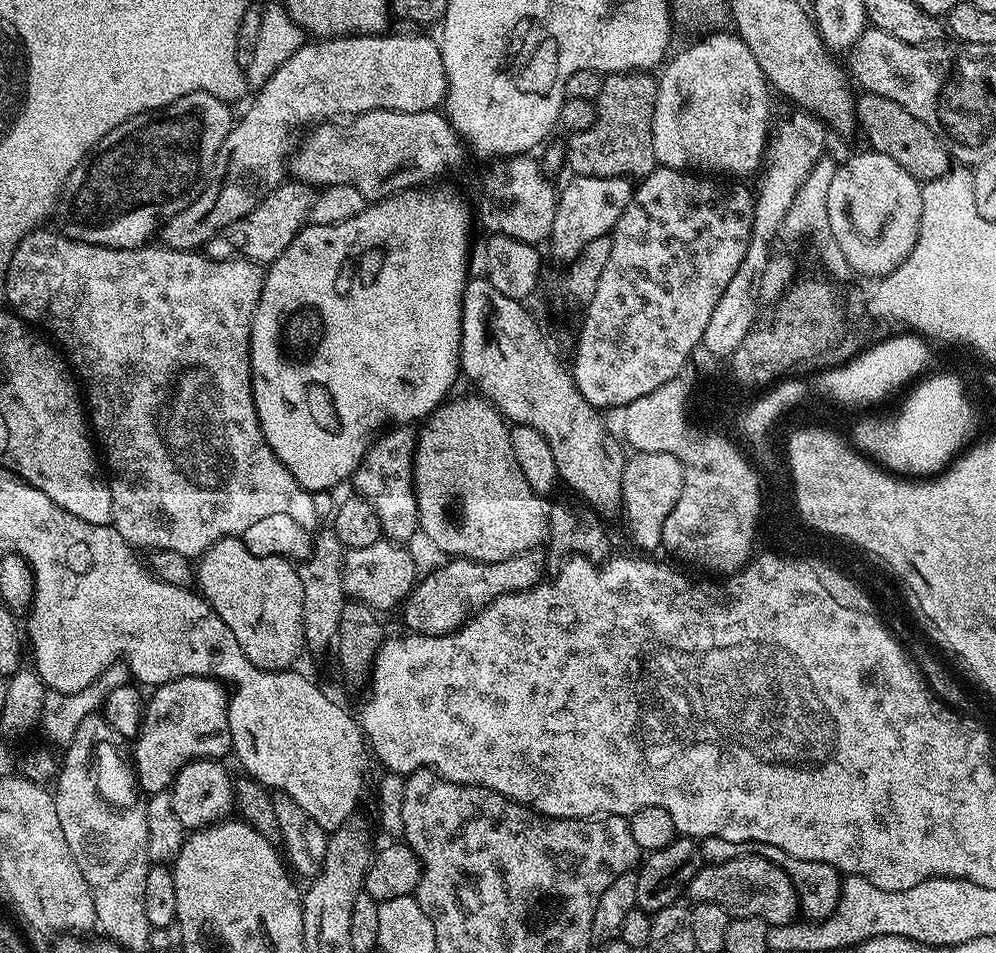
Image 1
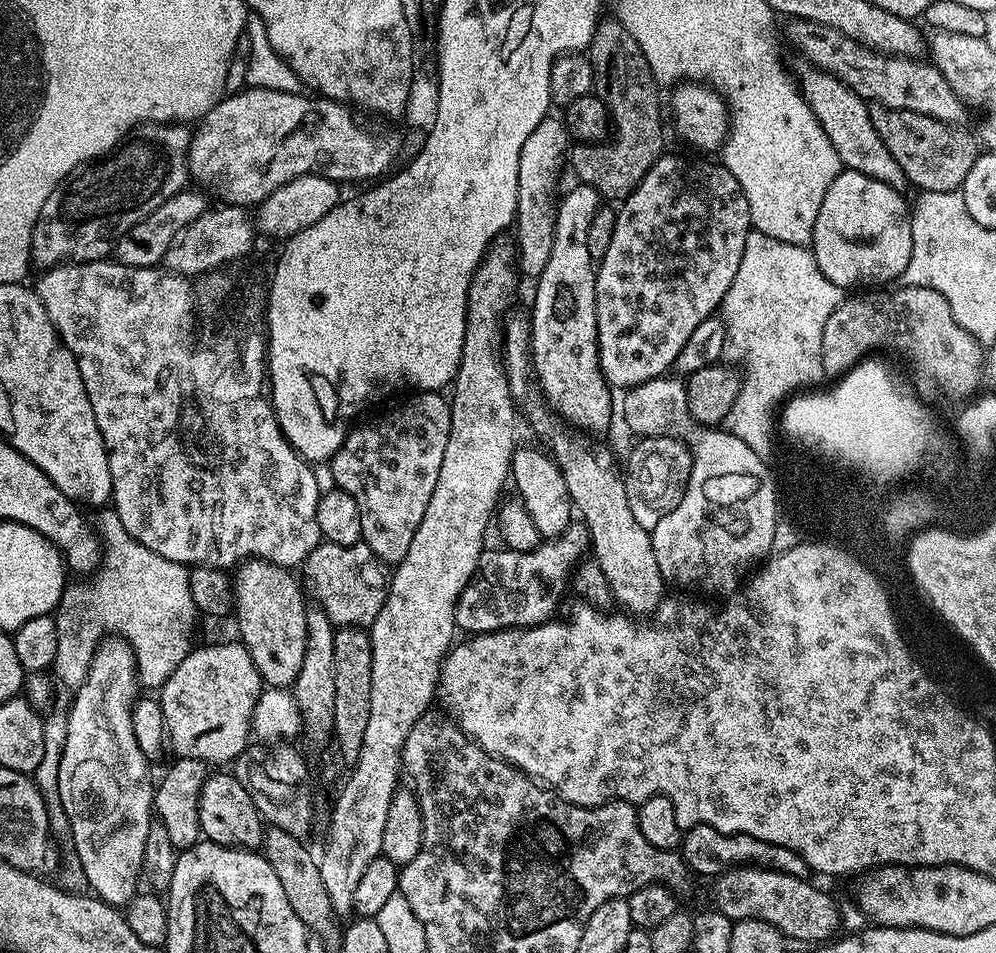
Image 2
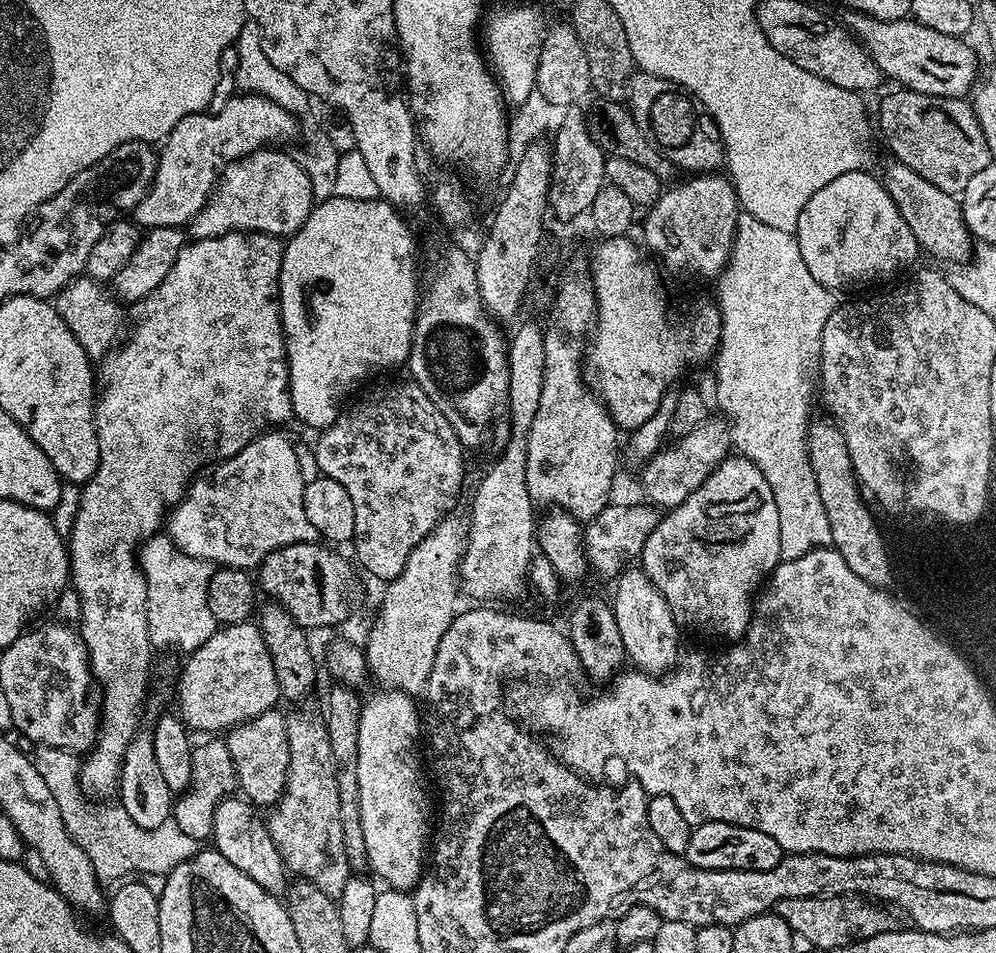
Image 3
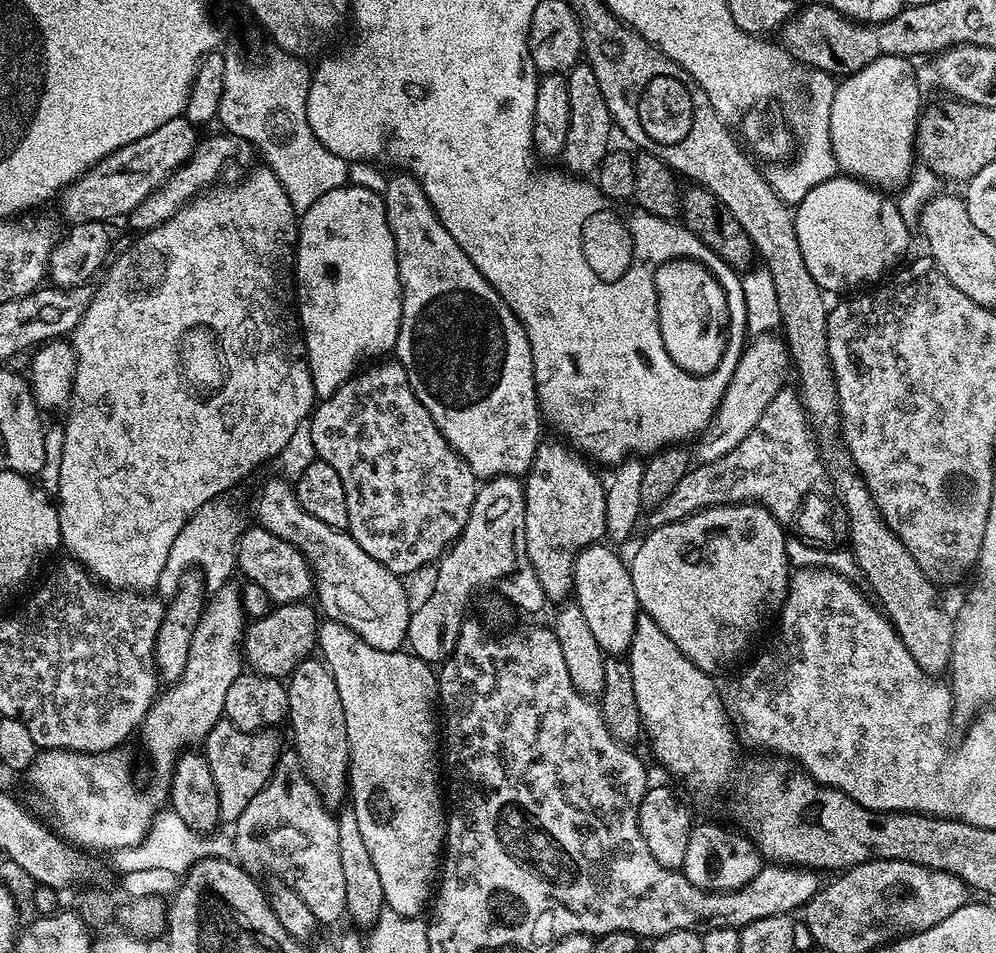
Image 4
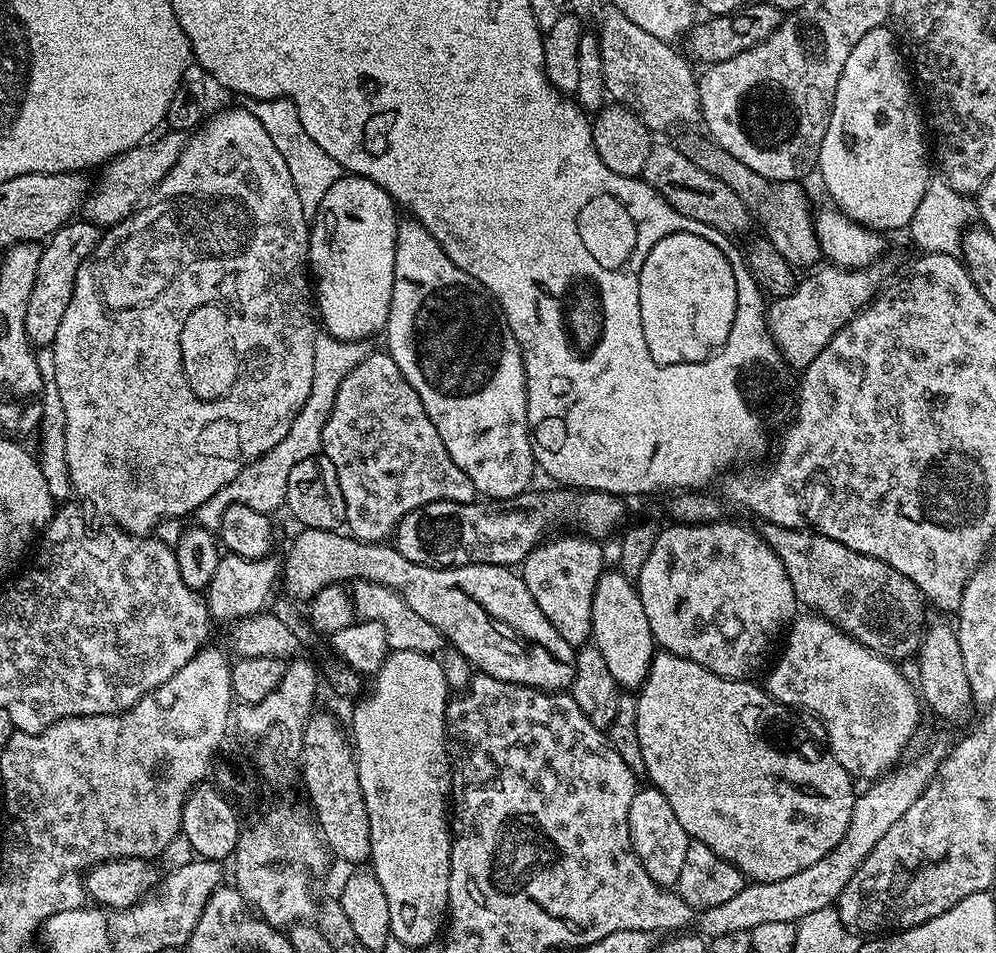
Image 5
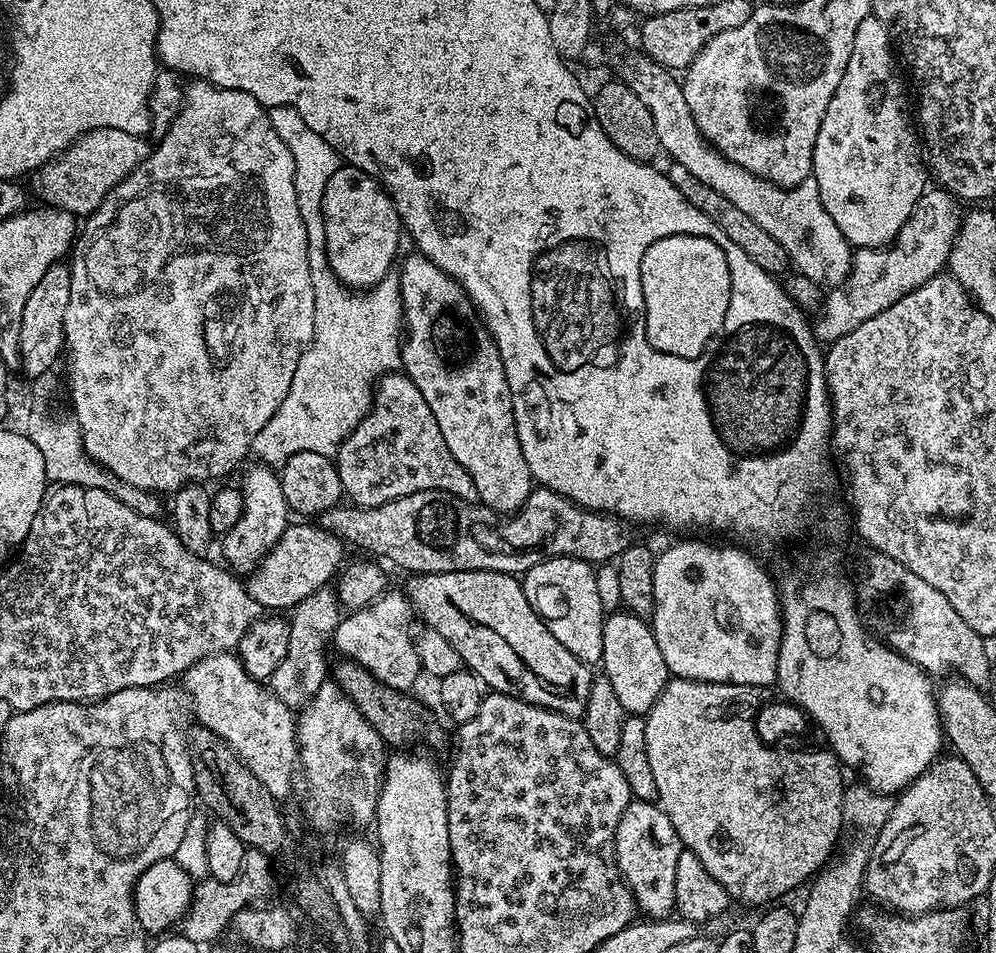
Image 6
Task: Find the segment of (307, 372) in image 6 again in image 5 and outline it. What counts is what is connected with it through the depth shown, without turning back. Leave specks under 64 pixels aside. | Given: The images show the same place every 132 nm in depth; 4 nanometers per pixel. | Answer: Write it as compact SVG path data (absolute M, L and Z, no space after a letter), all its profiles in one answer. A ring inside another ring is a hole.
M287 98L279 100L257 100L251 105L250 111L258 122L262 122L262 127L266 134L270 134L270 139L274 141L274 146L278 146L278 154L286 158L286 167L290 170L290 178L294 178L294 190L298 190L298 202L302 202L302 210L309 218L315 217L320 200L326 198L326 190L334 186L342 175L342 169L310 134L306 134L306 126L302 126L300 111L297 110L295 102ZM327 334L317 335L314 342L314 378L310 386L310 394L306 402L298 410L296 417L292 419L292 425L288 432L264 456L251 460L236 477L233 478L214 498L202 502L202 506L194 513L195 523L202 528L219 529L222 514L231 504L250 506L254 510L265 514L272 514L276 507L285 503L286 478L290 478L290 470L298 466L311 456L319 456L322 452L322 430L328 421L330 410L334 406L334 398L338 394L338 386L342 386L342 378L354 370L369 355L369 345L364 342L353 342L350 340L337 340L334 336Z

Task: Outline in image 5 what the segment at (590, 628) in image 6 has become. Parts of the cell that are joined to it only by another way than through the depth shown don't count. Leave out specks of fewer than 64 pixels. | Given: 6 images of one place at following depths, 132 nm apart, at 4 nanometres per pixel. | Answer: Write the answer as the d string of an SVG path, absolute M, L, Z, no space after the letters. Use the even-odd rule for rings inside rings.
M579 534L572 536L560 536L557 540L553 538L545 539L544 543L524 559L522 565L522 575L526 582L526 590L538 602L538 610L546 614L550 626L566 638L566 642L573 646L584 646L592 639L592 603L594 602L594 590L600 577L600 573L605 571L603 564L603 550L597 541L589 540L588 537Z

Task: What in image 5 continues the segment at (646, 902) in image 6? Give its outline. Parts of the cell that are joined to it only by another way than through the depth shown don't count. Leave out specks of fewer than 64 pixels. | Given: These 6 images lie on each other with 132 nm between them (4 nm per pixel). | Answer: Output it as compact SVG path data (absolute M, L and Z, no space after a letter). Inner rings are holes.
M651 786L641 787L634 794L634 802L630 802L630 842L634 854L646 866L646 874L654 878L660 888L675 889L678 874L682 874L682 862L686 859L686 846L690 837L682 830L682 822L674 818L674 810L670 810L670 802L666 802L666 794Z

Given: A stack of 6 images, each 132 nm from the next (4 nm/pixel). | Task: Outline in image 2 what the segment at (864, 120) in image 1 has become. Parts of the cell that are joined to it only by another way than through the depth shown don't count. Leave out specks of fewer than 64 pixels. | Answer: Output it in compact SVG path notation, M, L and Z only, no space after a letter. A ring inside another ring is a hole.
M876 101L869 105L869 110L874 130L877 130L878 136L882 138L891 157L902 168L905 179L910 184L913 183L916 189L923 192L948 193L963 187L966 174L970 172L978 155L978 144L973 135L971 137L957 125L949 125L914 111L898 111Z

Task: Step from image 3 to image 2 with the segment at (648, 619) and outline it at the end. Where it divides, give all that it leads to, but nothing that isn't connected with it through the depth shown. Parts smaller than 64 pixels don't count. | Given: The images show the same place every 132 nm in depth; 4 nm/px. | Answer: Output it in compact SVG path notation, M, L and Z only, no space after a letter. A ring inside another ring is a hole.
M509 315L502 324L502 359L504 362L504 372L508 376L508 386L513 401L518 405L519 411L528 419L528 424L540 436L548 436L547 447L550 455L556 461L556 465L562 470L566 478L566 490L572 500L572 507L578 513L579 519L588 527L588 538L590 541L590 552L596 561L596 565L606 574L606 582L612 591L612 599L617 605L621 604L621 609L629 613L636 612L651 613L656 605L665 597L666 581L658 570L658 558L654 558L654 546L652 545L652 534L649 529L638 526L638 518L630 511L628 499L626 498L626 486L622 475L621 465L616 465L617 457L607 443L593 438L579 430L562 426L555 412L548 407L544 393L540 391L532 370L530 359L530 345L532 342L532 330L530 320L527 315Z

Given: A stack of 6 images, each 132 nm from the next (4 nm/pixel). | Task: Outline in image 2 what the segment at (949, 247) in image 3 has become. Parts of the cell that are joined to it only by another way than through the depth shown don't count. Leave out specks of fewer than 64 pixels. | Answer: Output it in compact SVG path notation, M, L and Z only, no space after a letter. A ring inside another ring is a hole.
M803 58L797 59L794 76L800 86L800 93L806 98L810 110L826 130L826 138L830 138L830 146L838 150L841 165L849 172L866 174L870 178L878 178L878 182L886 182L891 188L903 189L906 179L898 162L891 157L882 138L870 118L869 101L864 100L846 82L834 78L826 70L814 66Z

